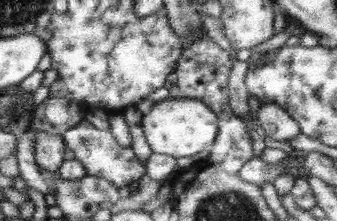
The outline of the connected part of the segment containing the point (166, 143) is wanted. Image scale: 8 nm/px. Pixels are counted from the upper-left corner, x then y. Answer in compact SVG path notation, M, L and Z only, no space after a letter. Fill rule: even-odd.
M169 97L155 103L148 114L143 115L141 126L145 141L153 153L172 157L193 156L214 143L218 133L219 118L213 109L201 100L191 97Z

